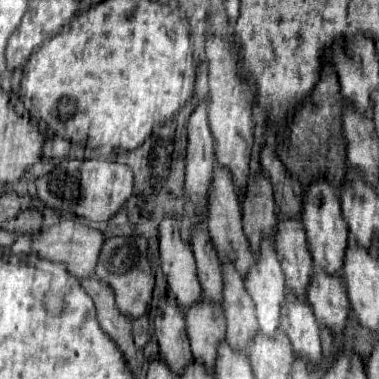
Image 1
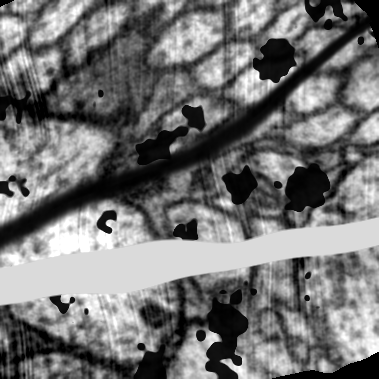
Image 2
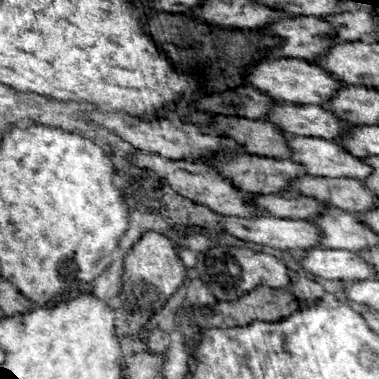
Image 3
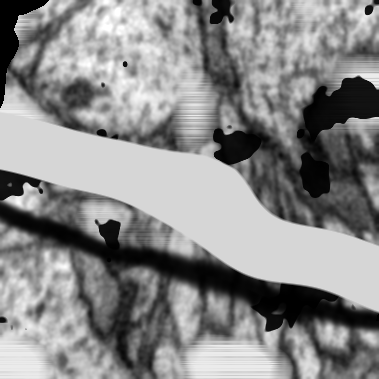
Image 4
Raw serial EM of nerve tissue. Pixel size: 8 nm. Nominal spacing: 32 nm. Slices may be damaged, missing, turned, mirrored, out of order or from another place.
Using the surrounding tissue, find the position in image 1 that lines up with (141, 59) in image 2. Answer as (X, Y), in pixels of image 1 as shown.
(323, 181)

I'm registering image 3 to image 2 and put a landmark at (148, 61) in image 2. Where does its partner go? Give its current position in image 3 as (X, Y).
(235, 68)

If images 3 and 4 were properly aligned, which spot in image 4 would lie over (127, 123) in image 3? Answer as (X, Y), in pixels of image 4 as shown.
(233, 95)

